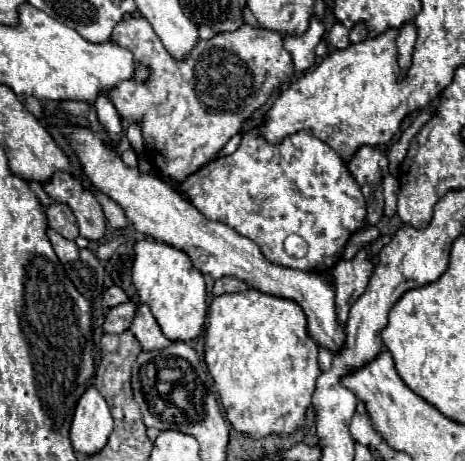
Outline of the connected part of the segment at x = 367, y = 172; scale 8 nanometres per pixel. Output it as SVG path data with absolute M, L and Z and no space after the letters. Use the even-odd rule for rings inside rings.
M362 146L348 162L348 170L352 178L360 184L362 196L366 200L366 218L364 226L358 230L366 230L382 218L384 210L384 196L382 196L382 180L388 172L388 158L382 150L372 146Z

